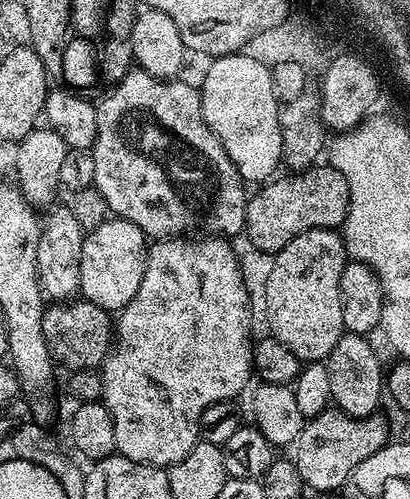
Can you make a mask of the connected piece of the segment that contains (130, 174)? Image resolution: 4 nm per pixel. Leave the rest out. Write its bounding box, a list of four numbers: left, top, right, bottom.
[91,69,247,240]

